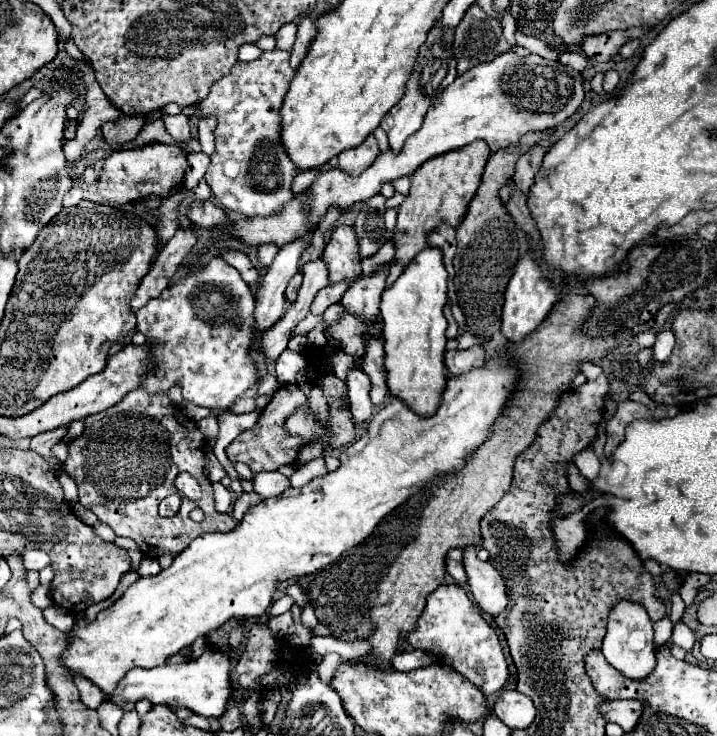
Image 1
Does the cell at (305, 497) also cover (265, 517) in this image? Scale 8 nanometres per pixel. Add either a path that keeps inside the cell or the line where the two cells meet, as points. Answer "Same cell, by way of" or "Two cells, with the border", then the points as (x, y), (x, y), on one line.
Same cell, by way of (285, 510)

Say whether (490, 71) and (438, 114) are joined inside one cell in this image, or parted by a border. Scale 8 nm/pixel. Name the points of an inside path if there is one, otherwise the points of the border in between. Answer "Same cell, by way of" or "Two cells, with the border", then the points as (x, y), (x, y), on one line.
Same cell, by way of (467, 98)

